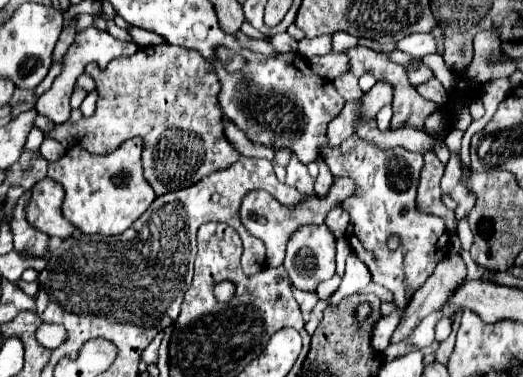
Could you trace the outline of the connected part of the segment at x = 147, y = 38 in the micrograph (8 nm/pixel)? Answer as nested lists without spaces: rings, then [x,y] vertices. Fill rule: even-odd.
[[[133,27],[133,29],[129,31],[129,35],[131,35],[141,47],[145,47],[145,45],[155,45],[155,43],[167,43],[161,35],[151,33],[151,31],[145,31],[145,29],[139,29],[139,27]]]

